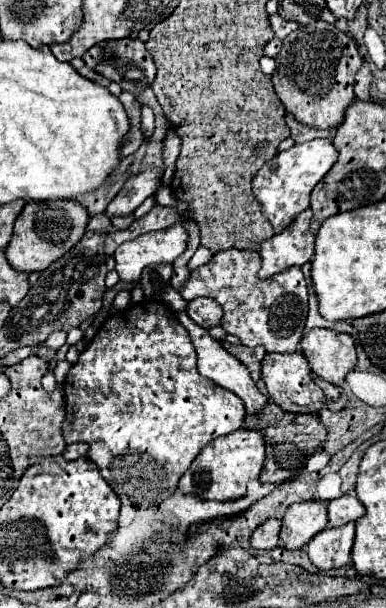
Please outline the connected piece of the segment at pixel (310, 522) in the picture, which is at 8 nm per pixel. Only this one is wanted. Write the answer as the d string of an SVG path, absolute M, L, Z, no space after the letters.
M303 501L287 509L281 527L281 547L301 549L317 533L327 529L327 507L323 501Z

